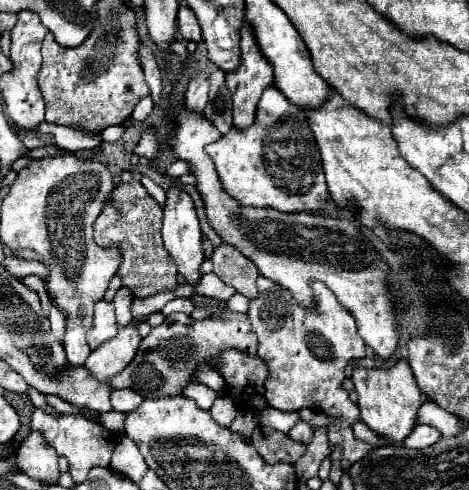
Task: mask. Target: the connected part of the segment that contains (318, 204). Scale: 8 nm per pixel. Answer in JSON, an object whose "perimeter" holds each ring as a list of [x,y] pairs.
{"perimeter":[[[274,85],[270,89],[266,89],[266,93],[260,99],[254,125],[244,131],[232,129],[220,141],[208,145],[206,153],[212,157],[226,193],[230,193],[242,205],[270,207],[270,209],[278,209],[282,213],[302,213],[302,211],[326,209],[328,187],[324,181],[320,151],[312,137],[310,125],[304,117],[304,111],[298,105],[286,101],[286,97],[282,97]]]}

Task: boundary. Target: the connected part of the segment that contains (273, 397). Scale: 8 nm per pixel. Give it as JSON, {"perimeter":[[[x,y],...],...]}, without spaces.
{"perimeter":[[[258,277],[260,297],[250,301],[248,319],[258,338],[257,356],[270,367],[270,383],[266,383],[268,405],[280,411],[300,411],[302,407],[308,407],[334,417],[326,431],[330,447],[342,449],[340,465],[348,473],[356,461],[364,459],[374,449],[354,437],[352,425],[360,419],[360,411],[342,387],[342,381],[346,379],[346,365],[354,359],[366,357],[366,345],[358,337],[354,317],[338,303],[334,293],[324,283],[314,281],[312,289],[320,313],[302,309],[288,289],[270,283],[266,277]]]}

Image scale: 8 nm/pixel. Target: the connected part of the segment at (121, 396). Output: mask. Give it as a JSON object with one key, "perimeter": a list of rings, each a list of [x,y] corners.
{"perimeter":[[[114,389],[112,391],[112,405],[116,411],[122,411],[122,413],[134,411],[143,400],[144,398],[132,389],[122,389],[122,391]]]}

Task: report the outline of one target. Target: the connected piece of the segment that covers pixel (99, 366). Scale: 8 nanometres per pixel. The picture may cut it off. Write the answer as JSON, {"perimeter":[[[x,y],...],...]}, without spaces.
{"perimeter":[[[134,317],[126,327],[118,331],[116,337],[112,337],[104,345],[100,345],[96,351],[92,351],[84,367],[94,377],[100,377],[102,383],[108,383],[106,379],[118,375],[134,359],[142,341],[136,327],[144,321],[148,321],[148,317]]]}

